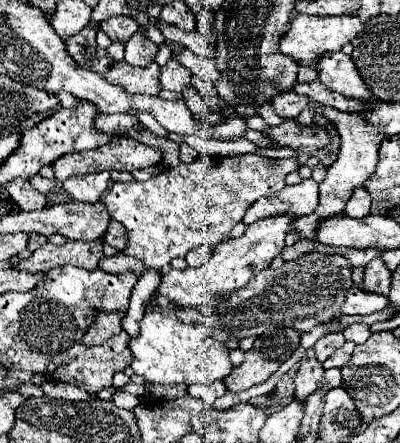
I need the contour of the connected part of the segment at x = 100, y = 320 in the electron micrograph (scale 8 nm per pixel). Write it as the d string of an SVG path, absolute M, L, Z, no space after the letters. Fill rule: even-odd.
M117 310L117 312L99 312L93 320L93 324L89 326L87 334L83 336L83 344L85 346L99 346L105 344L105 340L119 336L121 328L121 320L125 318L125 310Z

